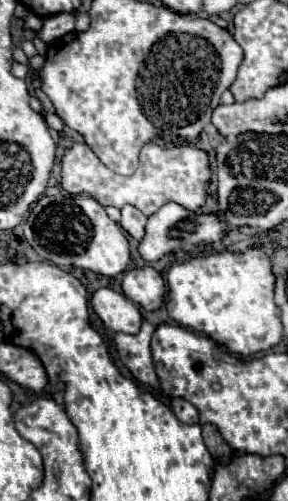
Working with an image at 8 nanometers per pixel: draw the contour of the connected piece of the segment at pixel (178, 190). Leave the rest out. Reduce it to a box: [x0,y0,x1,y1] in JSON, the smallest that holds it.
[61,143,209,217]

